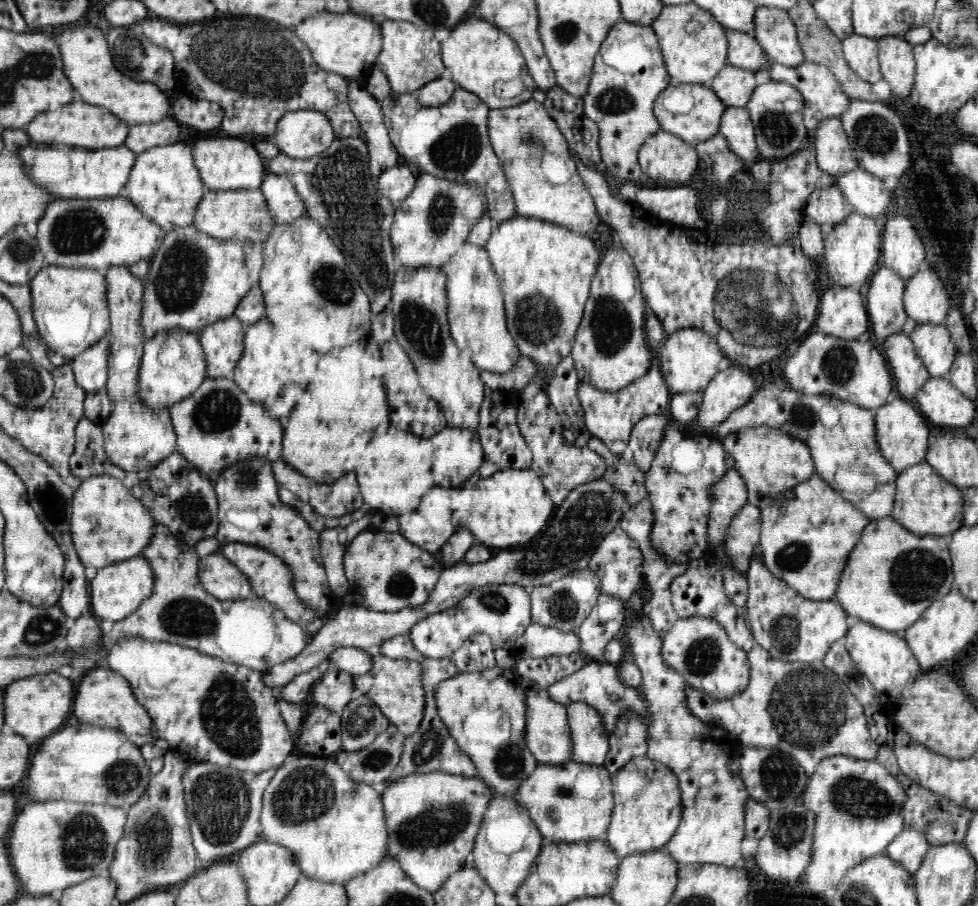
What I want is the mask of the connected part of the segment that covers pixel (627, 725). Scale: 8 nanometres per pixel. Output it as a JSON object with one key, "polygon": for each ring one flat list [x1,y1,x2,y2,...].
{"polygon":[[628,712,609,733,609,750,603,767,614,777,631,758,644,757,648,750,648,729,644,719]]}

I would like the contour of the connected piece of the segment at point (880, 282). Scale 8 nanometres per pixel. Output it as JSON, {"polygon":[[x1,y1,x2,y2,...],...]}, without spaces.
{"polygon":[[880,264,873,272,866,292,869,325,877,339,903,333,908,318,904,309,905,279,891,268]]}

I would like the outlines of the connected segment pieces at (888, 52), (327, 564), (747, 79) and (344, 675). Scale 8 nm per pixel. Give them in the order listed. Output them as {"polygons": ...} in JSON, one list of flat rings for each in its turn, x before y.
{"polygons":[[[884,36,878,39,879,65,884,80,898,98,914,95,915,54,903,37]],[[364,515,348,526,336,526,319,533,320,554,322,556,325,572,328,576,332,592,335,596,343,598,348,593,348,580,344,571,344,552,347,545,360,534,374,526,372,516]],[[726,64,709,85,726,108,745,108,758,83,752,70]],[[330,668,325,675,320,677,320,682,312,684,314,702,335,714,342,715,344,707,354,696,352,675,339,668]]]}

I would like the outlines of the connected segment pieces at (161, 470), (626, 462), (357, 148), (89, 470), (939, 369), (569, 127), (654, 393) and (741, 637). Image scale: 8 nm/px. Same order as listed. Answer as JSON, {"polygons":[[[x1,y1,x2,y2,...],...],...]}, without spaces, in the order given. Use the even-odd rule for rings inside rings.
{"polygons":[[[174,451,168,458,159,462,157,466,151,470,148,483,150,486,149,495,143,494,137,498,141,499,142,504,148,509,150,516,154,518,156,523,167,526,177,539,184,541,191,547,203,538,215,536,218,530,219,516,214,485,208,478,200,475,200,472,197,471,196,468,188,466,187,460,185,460,179,452]],[[618,457,608,466,603,476,604,482,621,492,626,499,626,504,632,506,640,502,647,494,645,487,645,473,638,465,625,457]],[[362,137,335,138,324,152,312,158,298,160,280,153,267,159,265,164,268,173,284,175,292,181,305,204,306,215,317,220,338,246,350,272,370,298,373,317,380,316,391,304,398,261,393,254,389,232,382,228,383,212,378,205,376,185,368,171,365,140]],[[82,416,82,420,76,426,76,446,74,454,70,457,70,474,81,482,86,478,98,475,110,475,124,480,130,474,128,471,116,466,108,458,104,450,103,430,88,418]],[[917,324,909,338,931,377,948,377,958,354,948,329,942,324]],[[552,86,546,92,543,106,556,121,559,129,582,164,596,169,601,162,599,151,599,128,584,114,582,98]],[[650,368,640,380,636,380,627,384,626,387,619,391,602,391,596,389,592,385,579,382,577,388,579,403,584,411,584,422,586,428,591,432,592,436,598,438,612,454,618,455,628,453,628,444,631,436,632,427,641,419,650,415,663,415,664,411,669,408,670,389,662,377,662,372,658,368]],[[706,553,688,562,688,570,674,578,671,587,671,598,674,610,679,618,700,616,711,618,721,624,729,639,742,650,748,652,755,640,747,626,745,607,738,607,730,602,723,588,722,571,716,560]]]}

